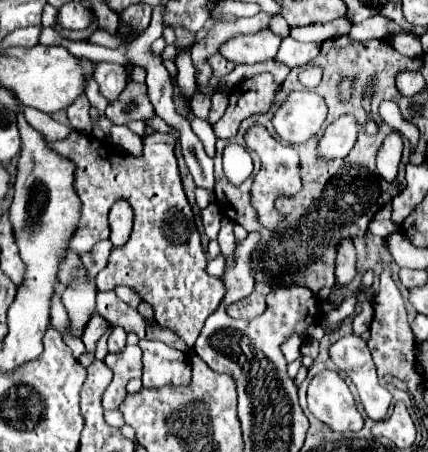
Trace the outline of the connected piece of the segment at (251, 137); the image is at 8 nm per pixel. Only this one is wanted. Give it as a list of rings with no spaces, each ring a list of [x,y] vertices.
[[[254,123],[248,133],[246,133],[246,143],[252,151],[258,153],[258,157],[262,159],[262,167],[260,173],[254,179],[252,185],[252,205],[258,211],[258,219],[264,227],[268,227],[270,231],[276,231],[278,223],[284,219],[276,209],[274,209],[274,201],[278,197],[292,197],[296,191],[300,191],[300,161],[298,161],[298,153],[296,149],[292,149],[290,145],[282,145],[280,141],[276,141],[266,127]]]

